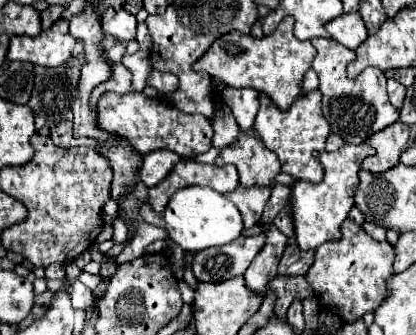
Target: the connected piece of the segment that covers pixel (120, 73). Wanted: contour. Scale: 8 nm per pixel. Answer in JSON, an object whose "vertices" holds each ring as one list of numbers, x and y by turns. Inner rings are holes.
{"vertices":[[121,62,113,63,112,70,113,74,111,78,98,85,98,87,92,91,92,95,90,95,90,103,92,103,94,107,96,107,96,103,98,103,98,97,100,97,105,91,114,91,121,95,132,91,132,75,124,65,122,65]]}

